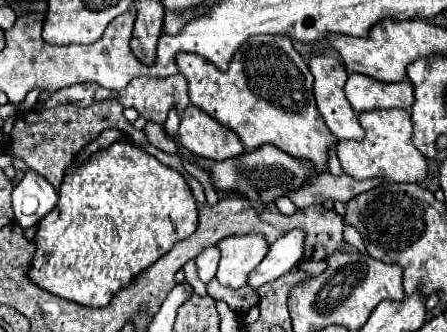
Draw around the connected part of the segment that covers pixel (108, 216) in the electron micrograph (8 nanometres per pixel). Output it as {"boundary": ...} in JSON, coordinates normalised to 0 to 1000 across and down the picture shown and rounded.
{"boundary":[[[264,425],[264,431],[251,431],[242,449],[228,449],[228,455],[215,455],[197,485],[188,491],[161,491],[148,503],[148,521],[143,521],[143,545],[139,557],[130,563],[130,611],[125,623],[98,654],[89,660],[85,672],[85,690],[81,690],[81,714],[76,714],[76,774],[72,774],[72,798],[63,810],[63,840],[72,852],[81,852],[89,870],[125,889],[125,895],[139,895],[139,901],[152,901],[152,907],[166,907],[166,913],[179,913],[188,925],[237,925],[251,895],[273,870],[273,864],[286,864],[322,810],[331,810],[331,798],[345,798],[367,762],[376,762],[385,750],[389,732],[407,726],[412,714],[430,708],[430,696],[438,690],[438,660],[443,660],[443,623],[438,623],[438,599],[416,551],[416,539],[385,503],[358,491],[345,467],[327,461],[318,443],[309,437],[295,437],[295,431],[282,431],[282,425]]]}

